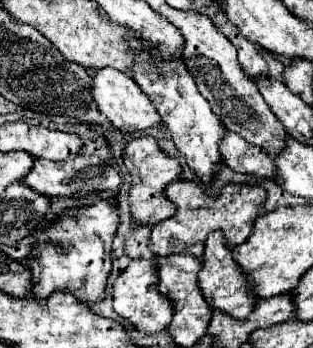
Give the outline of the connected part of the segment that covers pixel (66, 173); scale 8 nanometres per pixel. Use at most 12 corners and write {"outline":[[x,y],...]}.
{"outline":[[35,160],[23,182],[47,198],[117,190],[113,166]]}

